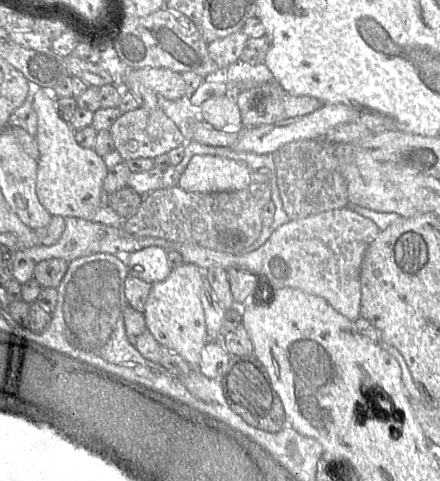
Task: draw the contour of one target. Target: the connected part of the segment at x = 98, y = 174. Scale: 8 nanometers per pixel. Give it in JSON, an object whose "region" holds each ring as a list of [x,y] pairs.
{"region":[[[32,88],[32,106],[37,114],[36,140],[39,159],[35,192],[40,204],[52,215],[93,220],[101,204],[103,181],[108,169],[94,149],[78,145],[74,130],[57,112],[56,98],[50,91]]]}

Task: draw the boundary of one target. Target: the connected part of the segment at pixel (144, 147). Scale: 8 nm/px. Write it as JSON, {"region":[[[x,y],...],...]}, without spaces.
{"region":[[[138,107],[132,111],[125,112],[111,125],[109,132],[115,149],[124,161],[138,158],[154,159],[186,144],[179,127],[160,108],[147,110],[143,107]]]}

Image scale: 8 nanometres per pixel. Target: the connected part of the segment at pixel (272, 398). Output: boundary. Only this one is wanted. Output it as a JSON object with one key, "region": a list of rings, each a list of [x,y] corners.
{"region":[[[230,355],[222,384],[230,408],[249,425],[275,433],[285,426],[286,412],[280,397],[274,391],[263,364],[252,355]]]}

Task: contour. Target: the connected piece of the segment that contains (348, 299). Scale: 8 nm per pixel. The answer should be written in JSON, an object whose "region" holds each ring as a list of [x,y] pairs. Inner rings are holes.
{"region":[[[347,206],[290,220],[275,229],[265,244],[244,255],[212,250],[191,242],[133,237],[124,233],[120,227],[107,227],[99,241],[92,243],[92,254],[126,256],[149,246],[158,246],[165,251],[174,250],[182,255],[185,263],[192,263],[202,270],[210,267],[221,267],[226,270],[236,267],[249,270],[264,280],[274,293],[278,289],[290,287],[320,296],[336,311],[355,321],[361,316],[361,265],[369,245],[379,233],[380,229],[371,219],[361,216]]]}

